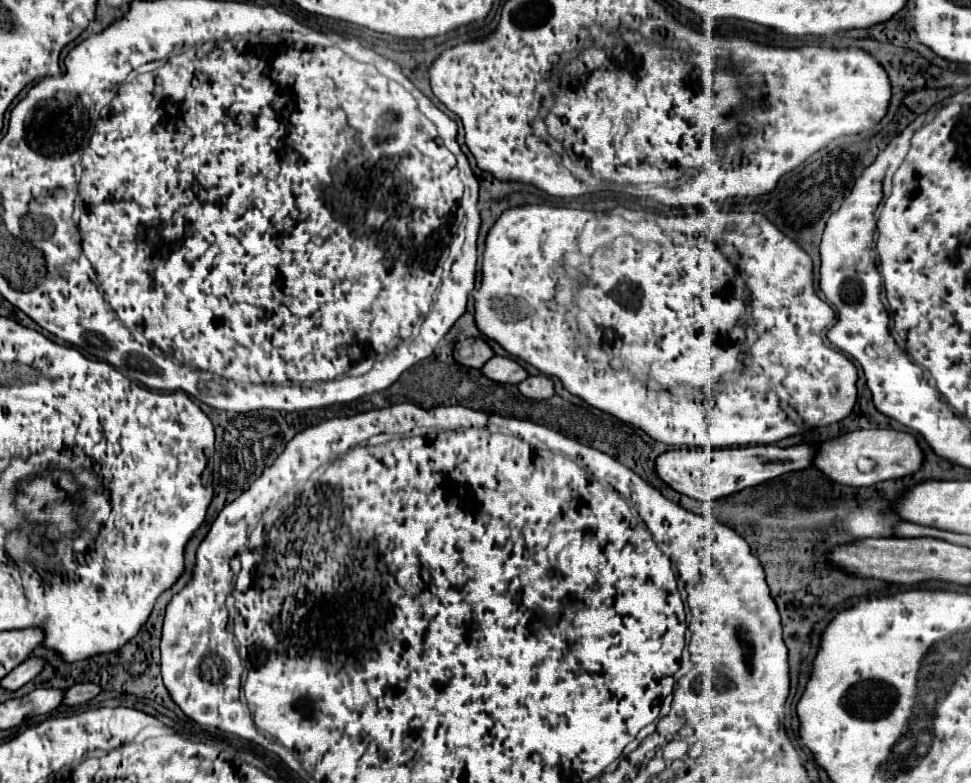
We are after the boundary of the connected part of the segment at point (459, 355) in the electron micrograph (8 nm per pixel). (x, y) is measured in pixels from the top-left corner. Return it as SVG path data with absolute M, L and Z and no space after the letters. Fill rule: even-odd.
M462 339L454 345L454 359L460 365L480 369L486 361L494 357L494 349L484 339Z

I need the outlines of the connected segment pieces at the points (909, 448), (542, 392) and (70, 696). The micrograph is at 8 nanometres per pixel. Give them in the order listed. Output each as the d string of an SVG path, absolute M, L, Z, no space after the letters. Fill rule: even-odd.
M870 429L870 431L852 431L848 435L838 437L838 439L824 441L814 463L824 475L828 475L830 479L834 479L842 485L868 487L868 485L874 485L878 481L900 479L900 477L916 473L924 463L924 455L910 433L900 433L900 431L892 431L892 429ZM860 457L872 459L876 463L876 467L870 473L862 473L856 467L856 461Z
M538 375L538 377L528 377L526 381L522 381L518 385L518 389L530 397L530 399L550 399L554 397L554 381L546 375Z
M80 683L80 685L72 685L66 691L66 701L64 705L80 705L86 703L90 699L94 699L98 693L102 693L102 687L94 685L94 683Z

